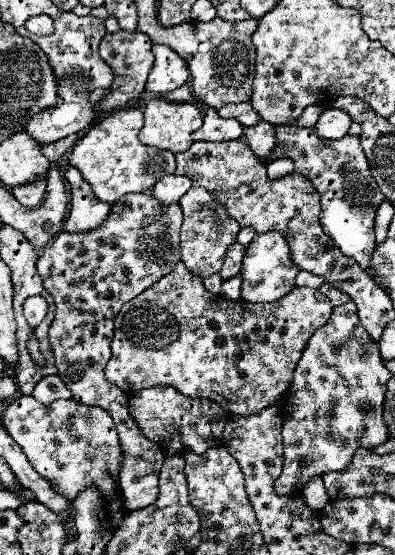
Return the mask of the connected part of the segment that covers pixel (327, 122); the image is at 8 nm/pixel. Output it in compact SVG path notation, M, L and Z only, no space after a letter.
M327 108L321 116L319 116L319 122L315 126L317 134L321 138L341 138L347 134L349 126L351 126L351 116L343 110L337 110L337 108Z

